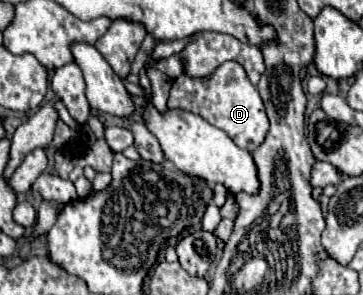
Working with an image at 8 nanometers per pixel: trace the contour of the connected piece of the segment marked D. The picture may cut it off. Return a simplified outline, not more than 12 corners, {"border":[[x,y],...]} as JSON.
{"border":[[245,68],[171,84],[167,106],[201,116],[239,148],[263,144],[269,120]]}

